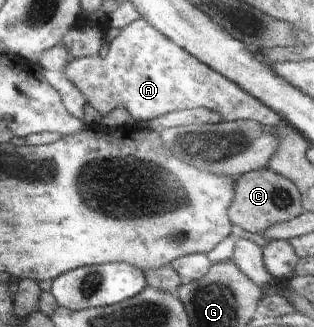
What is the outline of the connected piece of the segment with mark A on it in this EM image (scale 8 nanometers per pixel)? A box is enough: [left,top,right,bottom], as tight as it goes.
[64,16,282,126]

